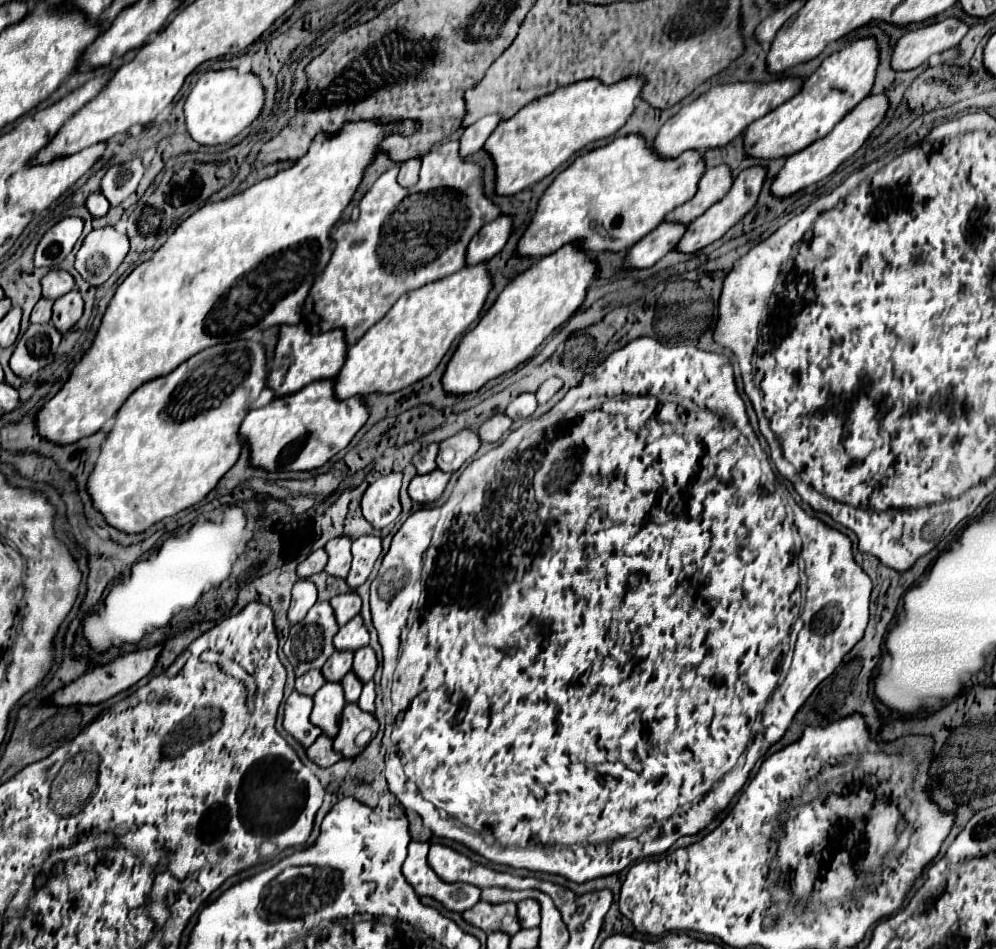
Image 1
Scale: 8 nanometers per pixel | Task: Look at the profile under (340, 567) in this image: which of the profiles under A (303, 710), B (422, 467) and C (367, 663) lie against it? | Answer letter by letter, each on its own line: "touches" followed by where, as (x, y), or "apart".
A: apart
B: apart
C: apart

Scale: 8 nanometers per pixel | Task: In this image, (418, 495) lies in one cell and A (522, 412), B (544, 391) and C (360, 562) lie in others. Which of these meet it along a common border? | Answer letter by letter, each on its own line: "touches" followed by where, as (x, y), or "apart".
A: apart
B: apart
C: apart

